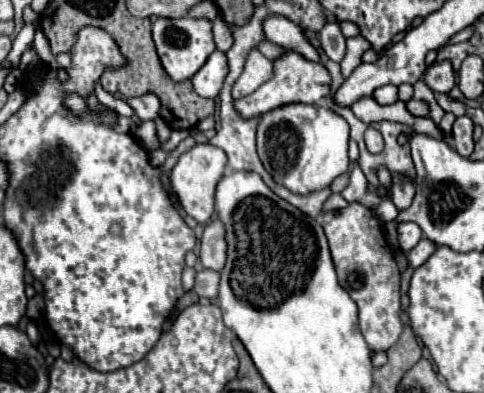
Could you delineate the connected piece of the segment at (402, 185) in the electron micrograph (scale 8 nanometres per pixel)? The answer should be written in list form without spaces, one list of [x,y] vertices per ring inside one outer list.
[[[394,177],[394,185],[392,185],[392,201],[394,201],[394,205],[402,211],[402,209],[410,207],[412,199],[414,199],[414,183],[410,183],[404,177]]]

